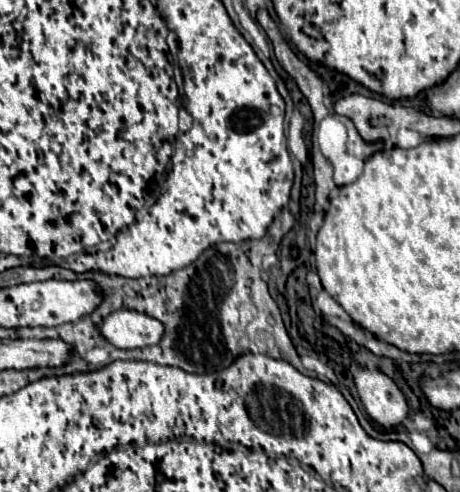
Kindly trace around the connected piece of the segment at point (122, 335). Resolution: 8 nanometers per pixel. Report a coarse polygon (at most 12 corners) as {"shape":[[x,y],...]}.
{"shape":[[113,311],[99,333],[119,349],[157,345],[163,323]]}

